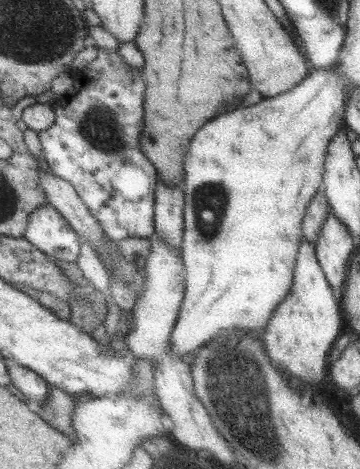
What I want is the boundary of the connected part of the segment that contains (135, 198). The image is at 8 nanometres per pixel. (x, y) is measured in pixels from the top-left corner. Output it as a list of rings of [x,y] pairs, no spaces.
[[[92,36],[88,37],[88,45],[95,45],[99,49],[99,56],[91,62],[87,67],[82,70],[75,71],[76,84],[73,87],[73,90],[57,100],[57,103],[53,105],[58,114],[57,123],[40,133],[41,140],[43,140],[45,148],[45,157],[47,157],[48,165],[50,166],[53,173],[57,174],[59,177],[70,181],[81,194],[81,197],[86,201],[86,204],[90,207],[90,210],[94,213],[94,216],[101,222],[101,227],[105,229],[105,233],[111,239],[115,241],[125,241],[129,238],[153,238],[157,233],[157,224],[156,224],[156,205],[158,204],[158,187],[161,180],[161,174],[157,167],[153,165],[153,161],[145,152],[141,149],[141,143],[143,135],[145,135],[145,121],[147,121],[147,107],[145,106],[145,101],[147,101],[147,83],[146,75],[144,74],[143,68],[133,67],[129,65],[124,57],[120,54],[119,50],[109,52],[99,48],[95,39]]]

